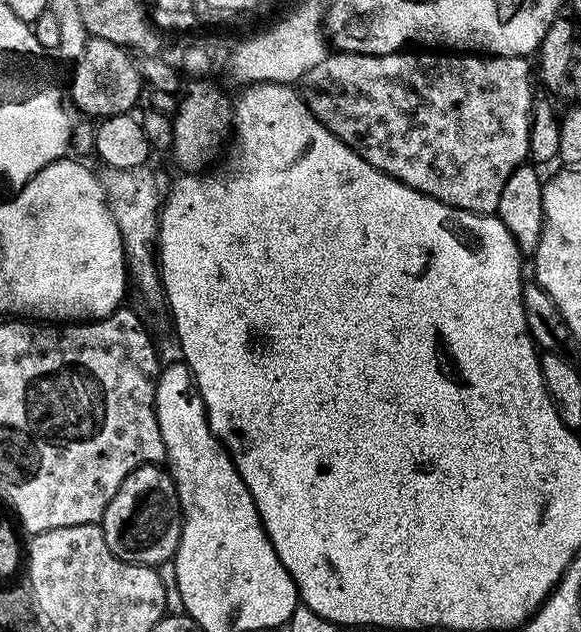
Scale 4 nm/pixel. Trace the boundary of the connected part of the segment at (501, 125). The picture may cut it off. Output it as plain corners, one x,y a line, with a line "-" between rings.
343,52
329,53
302,80
302,97
308,103
308,111
338,140
346,143
351,150
366,164
378,168
383,174
390,175
394,180
430,196
447,206
465,210
471,214
495,215
498,200
502,197
502,187
506,180
510,180
510,172
514,168
525,165
530,155
530,128
532,127
532,108
534,93
532,94
532,66
527,57
498,58
495,56
481,56
476,52
397,52
394,54
346,54

